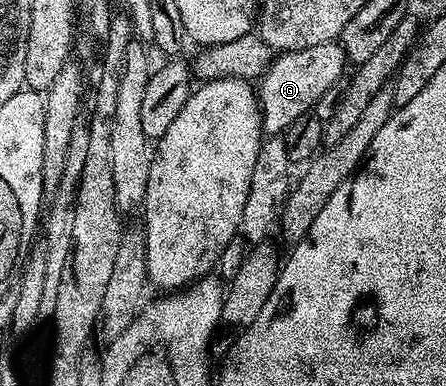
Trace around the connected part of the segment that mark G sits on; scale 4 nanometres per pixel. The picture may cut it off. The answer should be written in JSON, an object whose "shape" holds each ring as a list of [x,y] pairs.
{"shape":[[[337,40],[315,44],[315,48],[278,53],[266,68],[265,74],[260,77],[259,85],[256,87],[257,100],[261,104],[262,131],[269,136],[284,135],[285,129],[291,124],[295,124],[295,120],[299,120],[299,116],[310,113],[316,107],[319,96],[323,96],[323,92],[327,92],[327,88],[331,88],[331,84],[342,81],[341,73],[344,72],[345,66],[347,67],[347,59],[340,41]]]}

